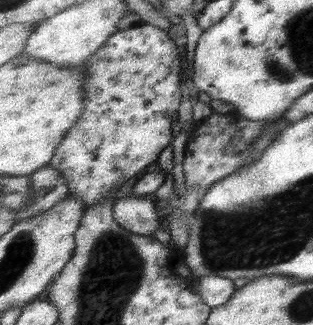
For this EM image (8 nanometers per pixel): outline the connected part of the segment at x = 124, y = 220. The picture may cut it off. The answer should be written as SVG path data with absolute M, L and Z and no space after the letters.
M149 198L121 199L115 205L115 217L125 229L143 236L152 236L161 225L157 207Z

